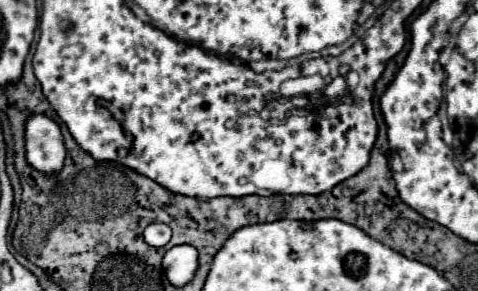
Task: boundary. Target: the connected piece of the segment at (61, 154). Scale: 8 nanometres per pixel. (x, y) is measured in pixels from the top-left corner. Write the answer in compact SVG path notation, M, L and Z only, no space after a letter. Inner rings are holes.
M33 114L27 118L25 130L27 162L45 174L59 172L65 160L65 146L57 122L47 116Z

